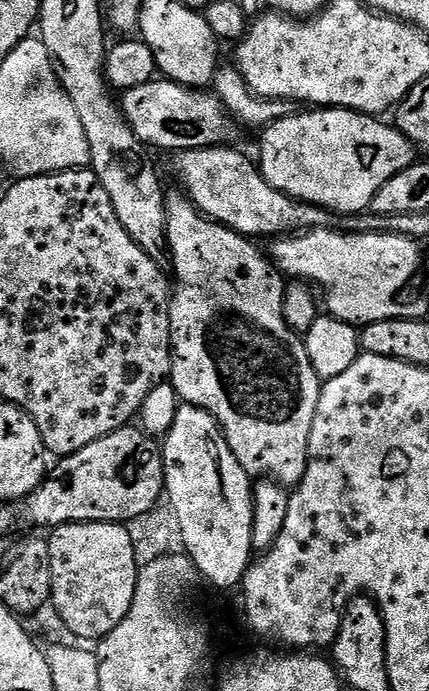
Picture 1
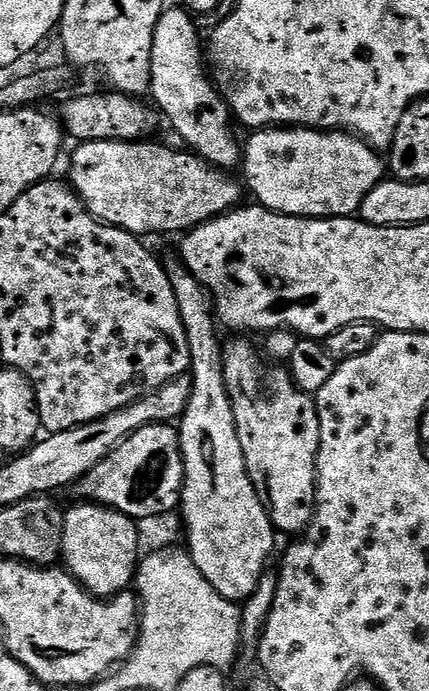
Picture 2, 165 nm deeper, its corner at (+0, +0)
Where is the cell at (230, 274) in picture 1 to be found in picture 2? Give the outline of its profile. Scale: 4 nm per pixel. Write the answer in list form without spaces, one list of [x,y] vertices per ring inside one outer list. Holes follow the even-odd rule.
[[[236,338],[229,348],[227,345],[223,349],[222,357],[224,381],[234,410],[238,442],[242,442],[246,470],[272,519],[273,529],[280,534],[300,534],[311,522],[316,509],[316,459],[320,445],[316,401],[295,384],[287,367],[265,362],[257,345],[255,348],[244,340],[247,339]]]

